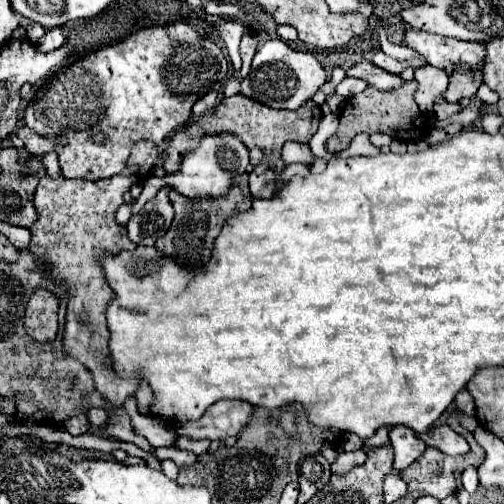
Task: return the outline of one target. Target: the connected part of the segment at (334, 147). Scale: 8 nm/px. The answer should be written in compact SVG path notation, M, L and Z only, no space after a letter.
M410 81L408 83L408 101L396 101L396 105L392 103L392 99L388 97L388 93L378 93L376 89L368 87L362 95L356 95L352 99L348 99L342 115L340 115L340 125L338 125L338 131L336 135L330 137L330 141L326 143L328 151L330 153L340 153L342 149L346 149L350 145L350 139L358 133L388 133L392 139L412 139L412 141L418 141L418 139L424 139L426 133L428 133L428 119L422 115L422 111L418 109L416 101L414 101L414 93L418 89L418 83L416 81Z

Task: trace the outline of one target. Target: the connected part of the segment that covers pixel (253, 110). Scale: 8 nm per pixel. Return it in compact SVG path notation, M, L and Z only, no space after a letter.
M234 95L234 97L224 97L220 101L220 107L216 107L212 113L208 113L206 117L202 117L198 123L190 125L188 129L178 131L168 149L166 149L166 161L164 161L164 169L166 173L176 173L186 151L198 147L200 139L204 135L216 135L216 133L230 133L234 137L238 137L250 151L250 163L258 165L258 163L266 163L276 177L280 177L284 163L282 163L282 145L286 141L300 141L300 143L308 143L312 139L312 135L318 129L318 123L322 119L322 109L310 99L306 101L300 109L296 111L278 111L278 109L270 109L266 105L260 105L258 101L252 101L244 95Z

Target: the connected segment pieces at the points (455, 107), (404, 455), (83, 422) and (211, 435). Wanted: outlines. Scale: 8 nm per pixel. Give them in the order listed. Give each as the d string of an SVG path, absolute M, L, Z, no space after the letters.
M436 99L436 103L434 103L434 115L438 119L450 119L460 109L462 109L460 103L448 103L446 99Z
M394 425L390 429L390 445L394 449L394 469L402 471L408 465L412 465L422 451L426 449L426 443L418 437L416 431L404 425Z
M70 417L70 421L66 419L63 423L64 429L67 430L73 436L79 436L85 434L88 431L88 419L86 417Z
M218 401L200 419L182 423L176 433L192 439L226 439L244 429L252 409L246 401Z

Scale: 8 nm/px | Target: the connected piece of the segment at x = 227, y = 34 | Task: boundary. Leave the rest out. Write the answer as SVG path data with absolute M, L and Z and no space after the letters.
M236 21L224 23L224 25L218 27L218 33L220 33L220 37L224 39L224 43L228 47L228 55L234 70L239 71L242 64L239 46L242 33L244 33L244 23L236 23Z

